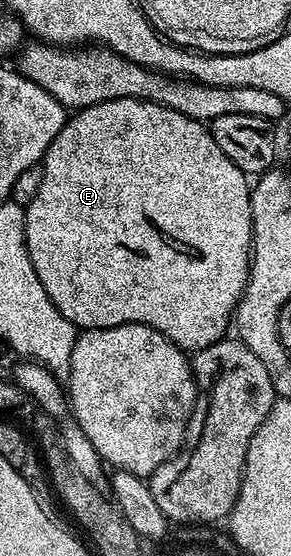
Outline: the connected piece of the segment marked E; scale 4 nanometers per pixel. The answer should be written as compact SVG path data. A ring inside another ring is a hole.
M116 98L100 102L77 109L67 119L60 134L52 138L52 146L48 146L40 167L40 190L36 190L36 198L25 205L28 258L32 258L32 270L36 270L36 278L40 278L44 290L48 290L52 306L56 306L56 310L60 310L60 314L64 314L68 322L72 322L79 330L143 324L164 334L164 338L190 354L199 352L204 346L212 346L227 335L234 308L246 289L246 279L251 273L250 253L254 234L250 205L252 184L246 173L240 170L240 166L236 166L236 162L232 162L232 158L228 158L228 154L224 154L224 150L216 146L216 138L212 138L209 127L203 121L193 120L168 106L160 106L147 100Z

